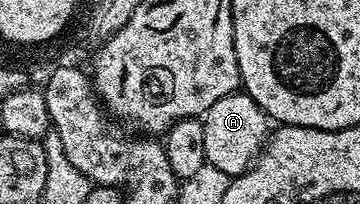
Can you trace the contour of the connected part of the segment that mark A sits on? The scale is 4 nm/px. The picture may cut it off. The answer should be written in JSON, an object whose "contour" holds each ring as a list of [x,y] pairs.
{"contour":[[[242,90],[234,91],[229,97],[221,97],[202,116],[205,129],[205,149],[203,157],[206,162],[212,163],[221,173],[229,176],[237,176],[247,170],[263,150],[269,134],[269,117]]]}

